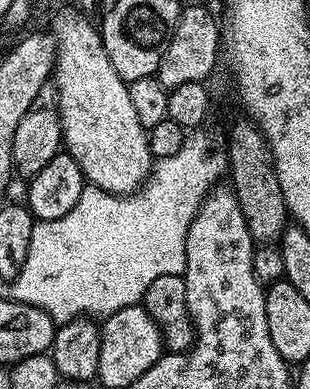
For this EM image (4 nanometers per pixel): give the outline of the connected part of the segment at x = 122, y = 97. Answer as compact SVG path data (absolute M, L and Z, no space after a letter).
M63 16L53 27L53 35L57 45L53 83L59 92L59 117L63 123L66 152L77 162L77 166L81 166L88 185L112 192L115 196L129 196L132 192L138 192L151 175L153 167L148 129L141 126L133 102L129 99L128 81L123 80L117 70L113 70L113 62L109 62L100 29L79 16Z

